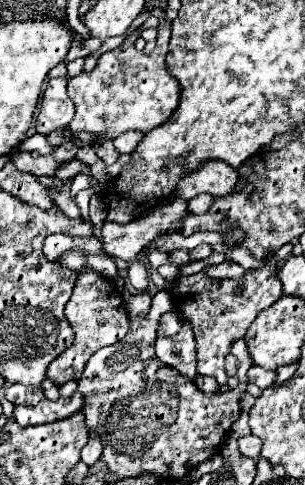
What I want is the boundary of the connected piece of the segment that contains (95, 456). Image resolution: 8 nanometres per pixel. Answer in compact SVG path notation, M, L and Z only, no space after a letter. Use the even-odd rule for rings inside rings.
M91 432L91 434L89 434L89 442L87 442L85 448L81 450L81 460L83 460L87 466L93 466L93 464L99 460L101 450L103 450L103 446L101 446L101 442L99 442L99 436Z

